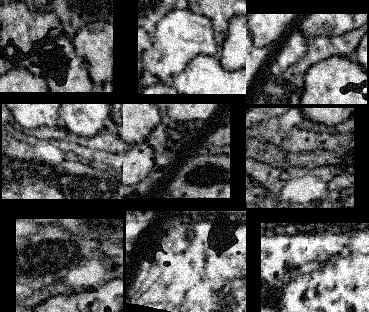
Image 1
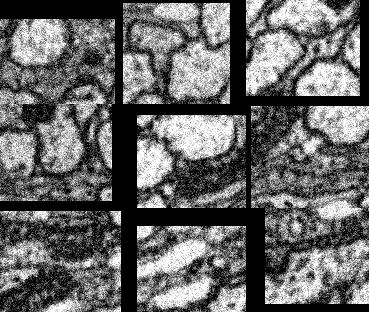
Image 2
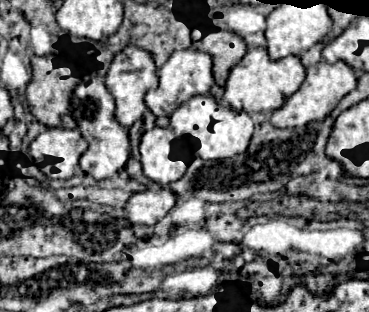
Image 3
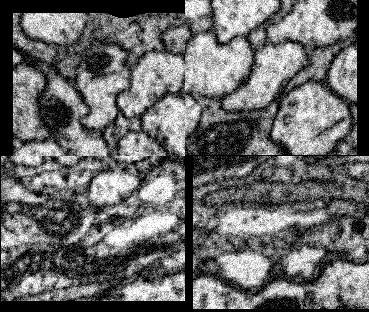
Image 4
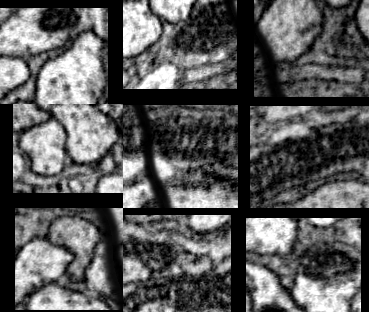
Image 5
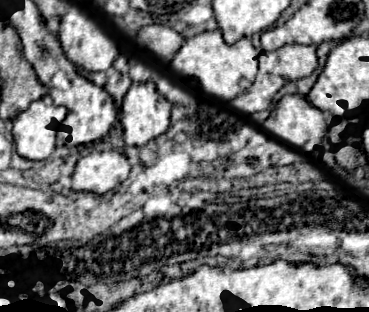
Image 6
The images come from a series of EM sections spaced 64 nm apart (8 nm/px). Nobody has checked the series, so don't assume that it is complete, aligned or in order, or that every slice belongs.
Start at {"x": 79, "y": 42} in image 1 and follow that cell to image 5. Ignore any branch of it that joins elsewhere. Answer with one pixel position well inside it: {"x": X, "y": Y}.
{"x": 332, "y": 271}

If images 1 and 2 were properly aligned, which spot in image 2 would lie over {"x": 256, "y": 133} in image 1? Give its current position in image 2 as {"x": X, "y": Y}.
{"x": 286, "y": 160}

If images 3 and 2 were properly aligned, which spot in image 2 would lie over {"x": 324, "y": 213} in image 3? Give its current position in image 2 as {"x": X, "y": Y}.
{"x": 306, "y": 190}

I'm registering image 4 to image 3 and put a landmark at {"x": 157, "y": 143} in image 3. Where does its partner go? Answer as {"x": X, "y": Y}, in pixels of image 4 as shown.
{"x": 132, "y": 147}

